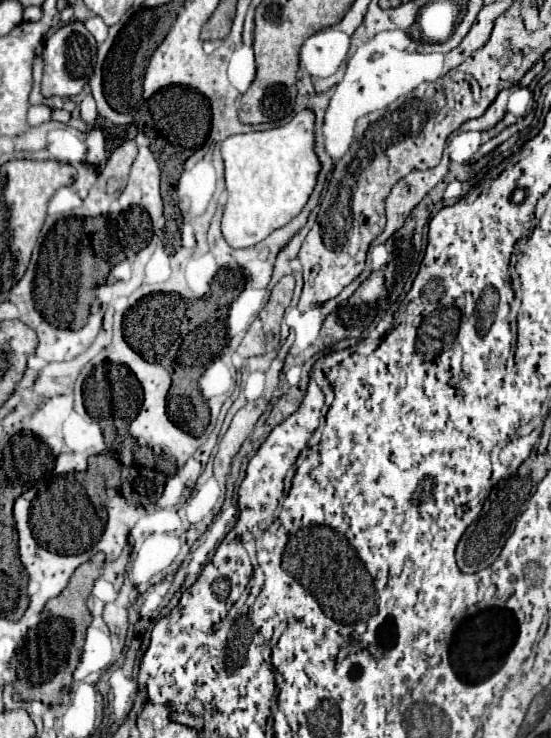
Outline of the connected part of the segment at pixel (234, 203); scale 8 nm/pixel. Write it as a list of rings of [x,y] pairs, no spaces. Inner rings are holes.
[[[299,112],[288,124],[280,125],[265,132],[249,132],[249,134],[235,134],[229,136],[223,146],[221,154],[225,160],[225,184],[229,192],[229,200],[223,210],[221,232],[225,242],[231,248],[247,248],[255,246],[263,238],[267,238],[273,230],[285,226],[293,216],[301,212],[309,194],[313,192],[319,160],[313,152],[313,112]]]

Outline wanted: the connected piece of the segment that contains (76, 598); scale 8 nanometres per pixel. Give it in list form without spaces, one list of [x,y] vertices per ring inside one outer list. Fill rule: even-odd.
[[[97,552],[89,562],[81,564],[67,588],[49,600],[41,612],[41,624],[27,634],[27,656],[29,656],[29,678],[19,680],[19,696],[23,700],[41,700],[45,704],[59,704],[63,696],[71,688],[73,680],[73,670],[77,668],[77,662],[81,658],[81,648],[83,648],[83,638],[85,630],[89,626],[91,614],[87,610],[87,598],[91,594],[93,582],[99,578],[101,568],[105,562],[105,554]]]

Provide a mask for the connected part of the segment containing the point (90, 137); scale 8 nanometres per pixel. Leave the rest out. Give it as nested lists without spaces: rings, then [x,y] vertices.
[[[93,128],[87,134],[87,162],[93,166],[99,166],[101,162],[105,162],[107,154],[105,154],[105,138],[101,134],[99,128]]]

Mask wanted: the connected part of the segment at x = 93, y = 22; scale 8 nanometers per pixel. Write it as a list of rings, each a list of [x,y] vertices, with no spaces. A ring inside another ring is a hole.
[[[93,16],[93,18],[85,20],[85,26],[89,28],[89,32],[95,36],[95,40],[99,44],[101,44],[101,40],[105,40],[105,36],[107,36],[107,24],[99,16]]]

